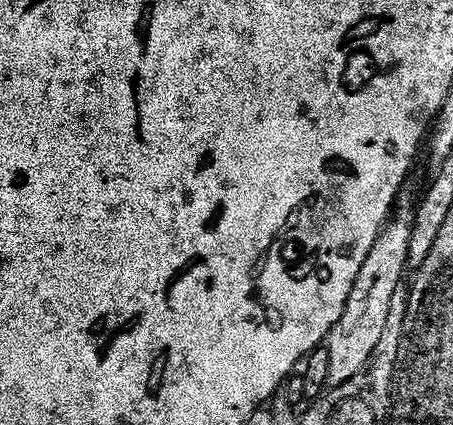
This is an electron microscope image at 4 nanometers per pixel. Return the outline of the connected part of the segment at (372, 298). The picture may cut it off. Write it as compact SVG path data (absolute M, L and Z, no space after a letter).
M409 210L399 212L385 225L375 246L371 246L371 254L367 254L367 262L363 262L363 270L359 270L359 278L355 278L355 286L347 298L347 306L343 310L339 322L335 322L335 326L329 331L327 347L324 349L327 354L329 388L337 388L340 384L351 382L351 378L355 378L355 374L359 374L359 370L363 370L363 366L367 366L367 358L371 358L371 354L375 354L375 346L379 346L379 338L387 326L387 314L391 314L391 298L395 298L395 290L403 287L404 280L401 279L405 274L407 275L409 267L408 246L412 240L414 213Z

